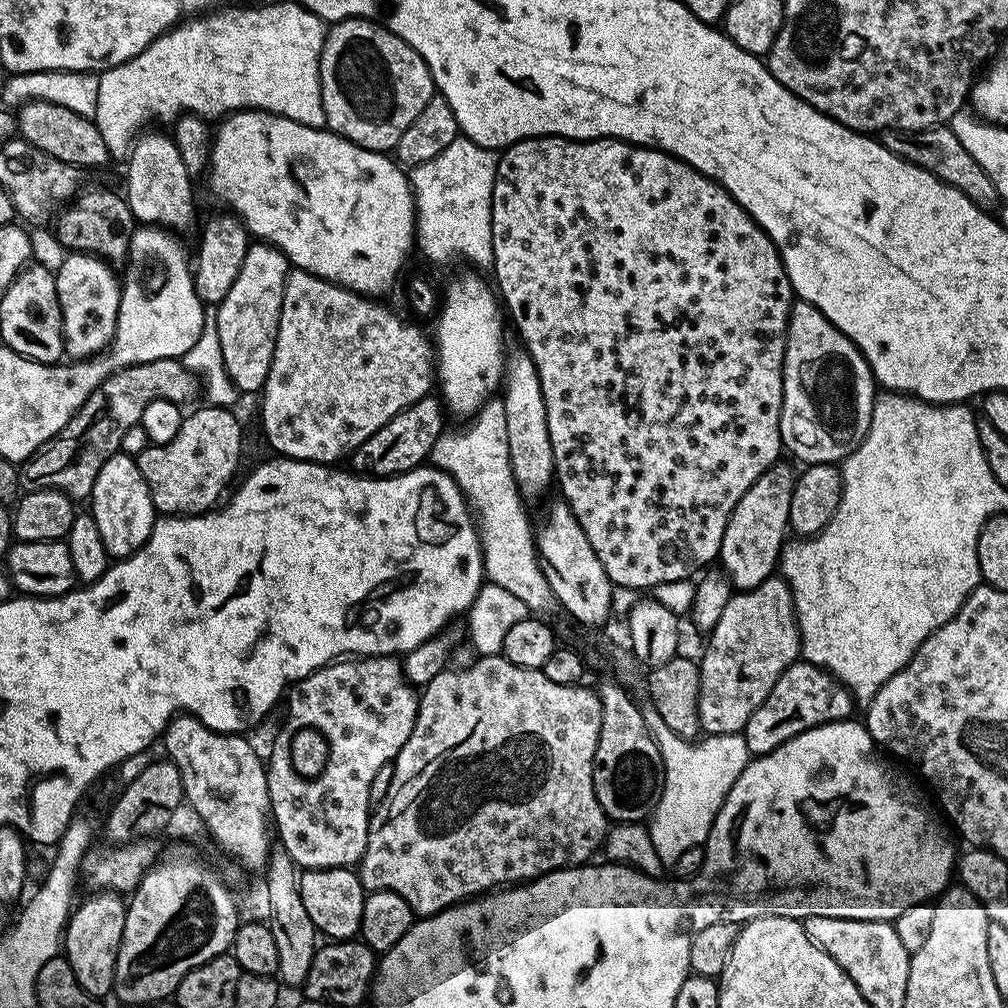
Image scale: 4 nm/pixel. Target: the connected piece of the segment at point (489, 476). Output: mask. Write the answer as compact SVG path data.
M493 398L487 400L486 403L476 411L475 416L471 417L471 419L469 419L465 424L468 425L466 425L465 428L458 429L457 432L450 433L451 431L449 431L447 434L441 434L438 438L438 442L434 442L434 446L430 450L427 463L433 468L440 468L444 472L448 472L450 474L450 478L454 478L454 482L462 490L464 499L468 501L468 507L474 513L476 527L480 533L480 548L484 551L484 575L487 583L493 584L494 586L502 586L502 588L508 591L508 593L514 594L519 601L526 604L529 613L544 614L540 612L557 611L558 605L556 603L556 596L550 590L550 582L546 582L546 574L544 573L544 569L540 563L540 558L536 550L534 524L531 524L531 522L528 521L528 512L526 510L528 508L526 507L525 500L521 498L519 494L519 488L515 484L514 470L511 469L509 443L506 438L506 406L504 405L503 399Z

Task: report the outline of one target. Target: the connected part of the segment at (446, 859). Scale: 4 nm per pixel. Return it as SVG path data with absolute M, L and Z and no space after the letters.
M503 654L480 656L474 660L476 661L473 664L468 664L465 668L453 667L451 670L439 672L430 683L423 685L418 696L420 709L414 722L414 730L410 730L406 746L402 746L391 765L386 798L382 798L382 802L375 805L371 813L366 850L358 865L358 875L365 890L390 890L406 898L406 906L410 906L412 913L420 918L436 916L443 908L450 908L453 904L503 889L505 886L536 880L548 872L557 872L559 868L587 865L593 859L591 856L601 851L610 829L608 815L602 810L594 794L592 781L592 763L602 726L599 695L593 689L591 692L580 684L558 686L558 682L550 682L550 678L546 678L541 669L514 666L514 662L510 662Z

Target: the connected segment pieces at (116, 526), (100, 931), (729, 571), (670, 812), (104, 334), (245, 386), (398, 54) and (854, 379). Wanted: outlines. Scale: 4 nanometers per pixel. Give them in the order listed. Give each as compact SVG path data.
M123 454L110 457L102 466L102 470L98 470L90 503L90 511L94 522L98 522L102 542L112 558L133 556L150 538L152 525L158 519L158 513L150 498L150 490L138 470L135 459Z
M107 890L92 894L85 904L77 903L69 915L62 937L62 952L70 962L82 990L97 998L113 991L116 982L118 950L122 946L122 930L126 930L126 900L123 895Z
M777 462L768 467L766 474L762 474L762 478L758 478L758 482L754 482L754 486L750 486L750 490L746 490L746 494L742 494L738 506L734 506L734 510L726 522L726 534L722 534L722 546L718 557L719 567L732 583L733 589L742 592L754 590L754 586L762 586L762 582L766 582L777 571L780 550L786 543L784 532L789 531L790 494L795 485L794 472L791 472L784 462Z
M651 702L641 707L640 713L664 759L662 798L646 827L658 858L664 866L672 866L683 852L707 841L708 832L716 821L716 811L722 806L734 782L738 782L738 774L742 774L747 766L750 753L746 738L739 732L683 740L666 726L666 722L662 722L662 714L654 710Z
M73 251L55 269L60 317L64 327L64 356L87 360L105 351L114 338L120 305L120 286L114 268L98 255Z
M249 243L242 270L230 286L230 294L216 308L218 342L222 344L222 362L237 393L259 393L270 374L274 346L278 338L278 322L282 314L282 294L290 271L287 260L272 244Z
M349 18L335 21L327 29L320 55L320 94L322 115L327 131L346 138L371 152L391 153L406 126L422 114L426 102L436 92L426 62L402 38L395 36L383 23Z
M797 299L788 316L788 341L784 347L784 389L780 411L780 442L804 460L805 465L839 465L866 438L878 385L870 366L850 338L846 338L813 304Z

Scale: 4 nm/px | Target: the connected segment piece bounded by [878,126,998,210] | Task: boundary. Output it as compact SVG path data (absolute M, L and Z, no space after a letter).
M937 126L926 130L914 130L913 132L902 132L895 128L887 128L885 132L879 133L880 143L886 146L894 154L898 154L903 160L910 161L920 168L925 168L930 174L934 174L942 182L962 190L966 198L970 198L981 208L991 209L992 203L997 203L998 197L994 183L982 170L978 162L970 156L969 151L962 146L961 142L954 136L948 126Z

